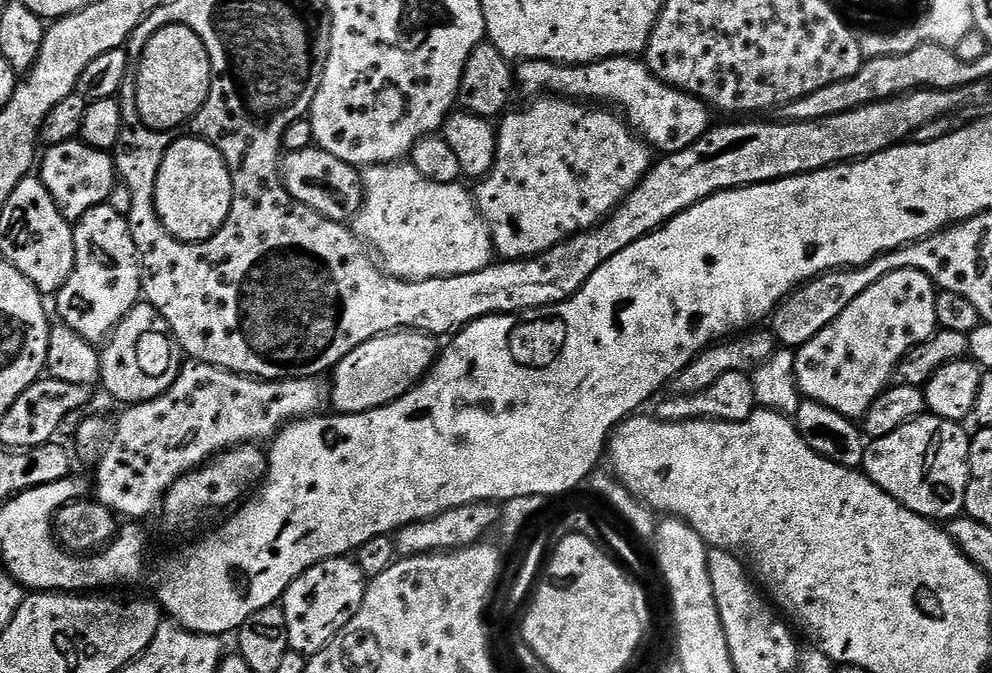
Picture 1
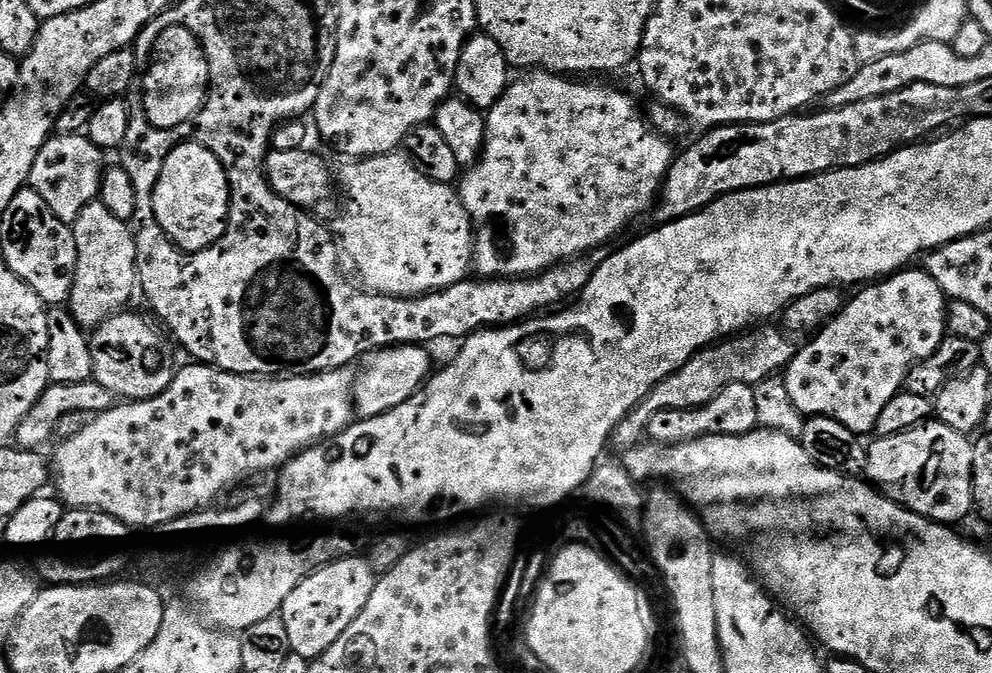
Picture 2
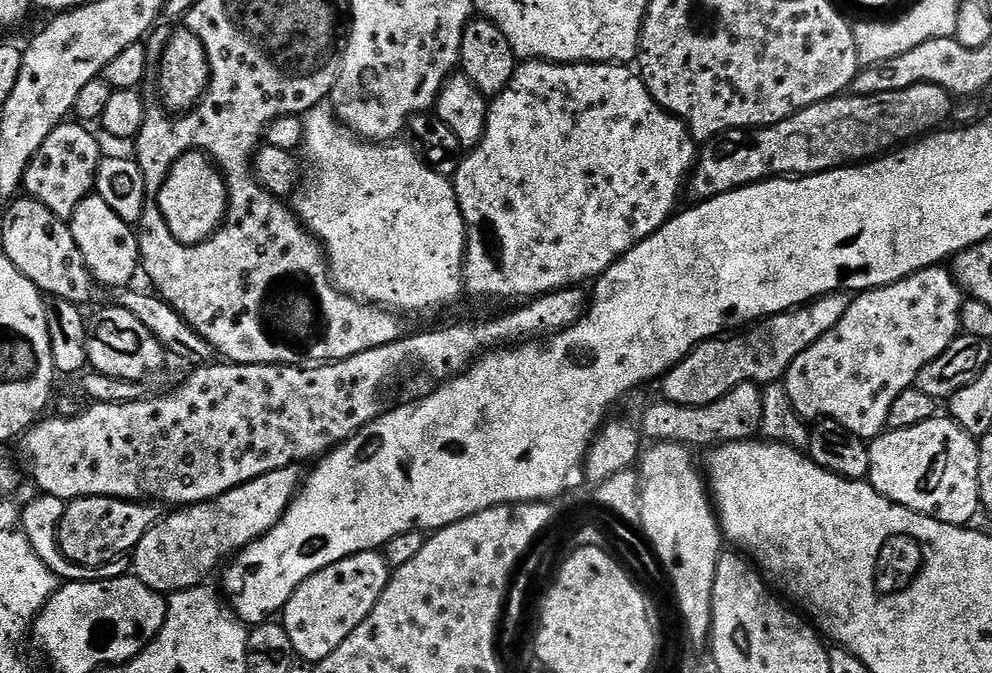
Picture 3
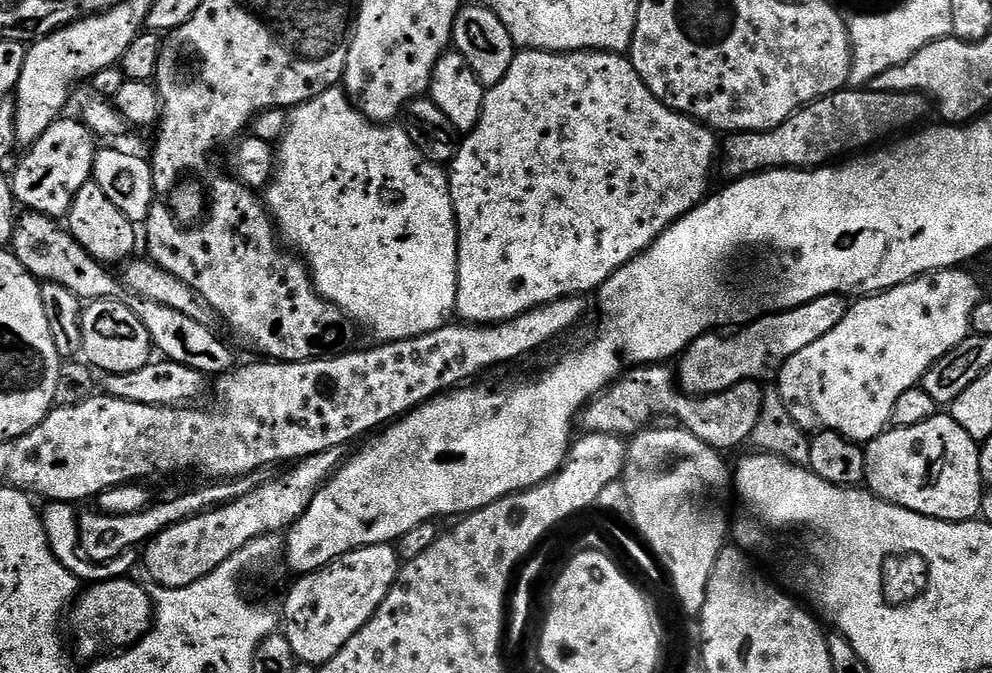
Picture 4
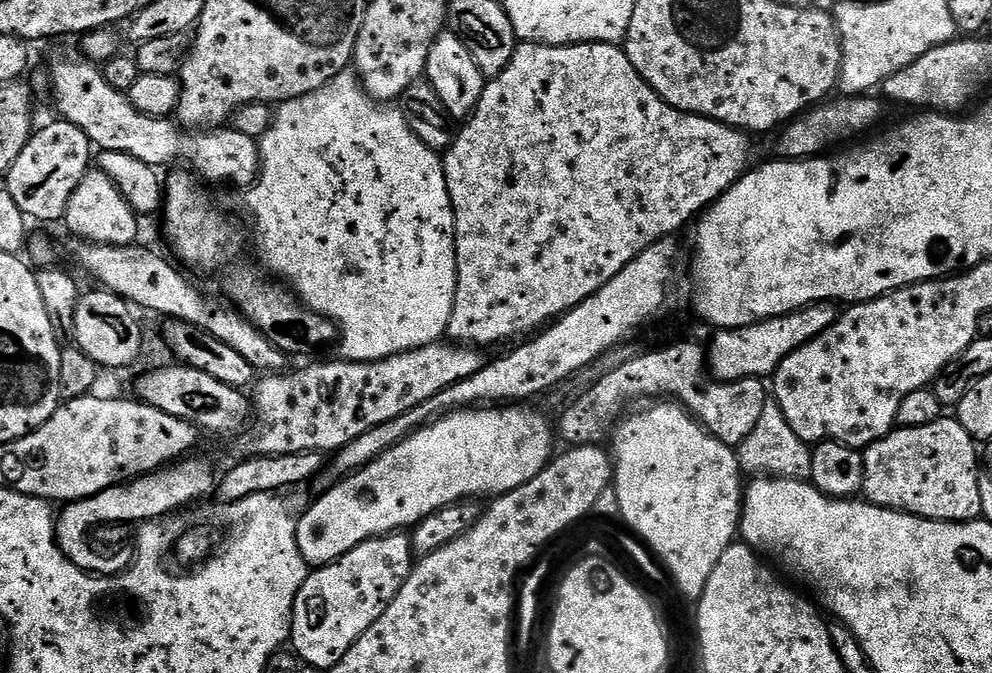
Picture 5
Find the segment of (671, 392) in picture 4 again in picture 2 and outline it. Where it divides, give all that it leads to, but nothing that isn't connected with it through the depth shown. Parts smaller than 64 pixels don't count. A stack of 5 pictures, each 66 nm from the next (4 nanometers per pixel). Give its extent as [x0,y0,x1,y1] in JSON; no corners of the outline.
[647,383,760,444]

